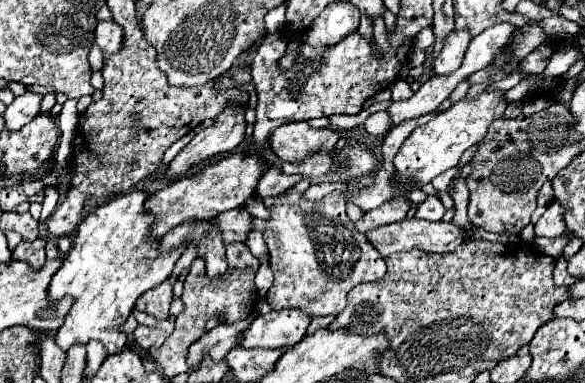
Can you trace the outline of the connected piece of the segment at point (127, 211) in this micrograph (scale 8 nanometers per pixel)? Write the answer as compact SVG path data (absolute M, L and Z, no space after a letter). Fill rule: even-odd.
M130 191L92 211L80 223L70 253L54 273L48 287L48 299L60 301L66 295L74 299L62 327L54 333L54 341L64 353L72 345L86 345L92 339L98 339L108 355L122 351L128 337L120 327L132 313L136 299L148 289L164 283L178 257L184 253L186 245L182 243L180 251L158 255L158 239L150 239L148 233L154 217L142 207L146 195L144 191Z

